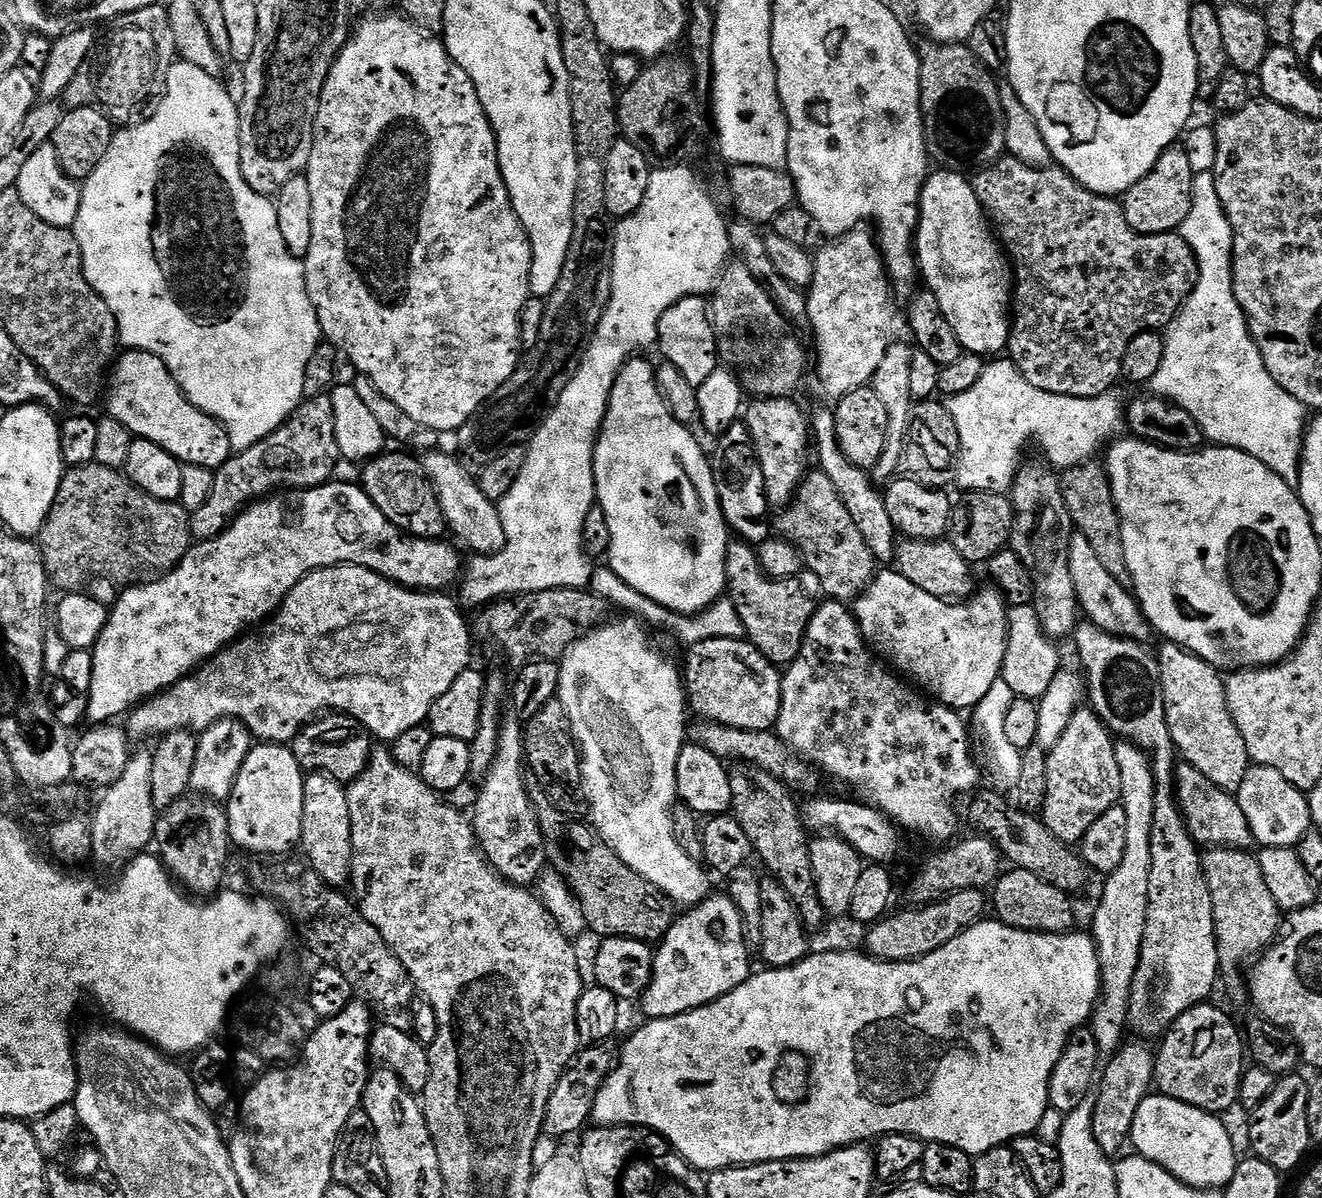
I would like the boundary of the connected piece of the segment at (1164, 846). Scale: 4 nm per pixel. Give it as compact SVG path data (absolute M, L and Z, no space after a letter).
M1081 622L1076 625L1074 641L1076 640L1076 652L1080 655L1080 660L1084 663L1082 667L1083 675L1086 677L1086 690L1090 695L1090 707L1109 732L1115 734L1121 741L1136 744L1143 752L1147 752L1152 761L1152 773L1156 779L1156 793L1154 794L1154 826L1150 829L1150 894L1148 895L1148 905L1146 906L1146 934L1142 938L1142 950L1140 951L1140 961L1138 970L1134 974L1132 983L1132 993L1128 999L1128 1028L1136 1031L1137 1037L1148 1042L1156 1042L1163 1037L1165 1032L1169 1032L1178 1022L1186 1010L1194 1006L1211 1001L1212 991L1216 988L1216 980L1221 979L1220 963L1218 962L1218 942L1216 941L1216 931L1214 930L1214 906L1210 902L1210 886L1206 886L1206 874L1204 873L1204 862L1201 849L1198 847L1195 838L1190 834L1190 830L1184 821L1184 814L1180 811L1180 801L1176 799L1176 769L1178 767L1178 753L1176 745L1172 743L1172 735L1166 726L1166 706L1164 705L1164 691L1160 681L1160 661L1155 651L1148 649L1146 643L1139 639L1128 639L1127 636L1117 636L1111 632L1105 632L1098 625L1091 622Z

